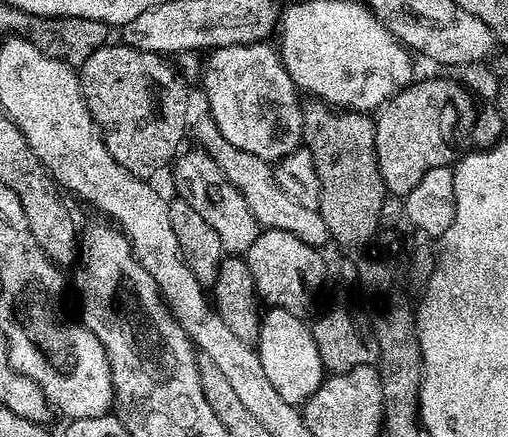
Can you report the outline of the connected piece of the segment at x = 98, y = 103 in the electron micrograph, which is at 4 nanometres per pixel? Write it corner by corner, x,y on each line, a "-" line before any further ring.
108,44
93,52
78,71
83,99
91,119
105,135
113,160
144,180
150,179
150,174
157,173
162,166
172,165
187,134
188,83
167,62
170,61
157,54
124,44

